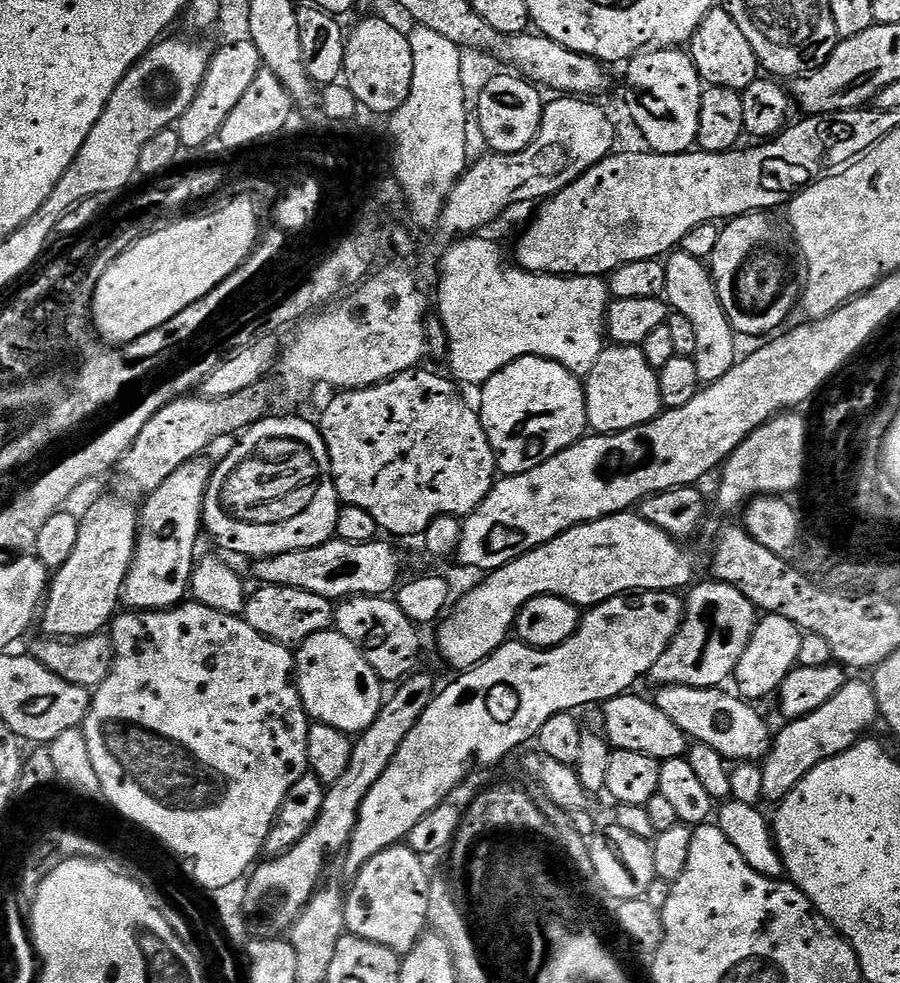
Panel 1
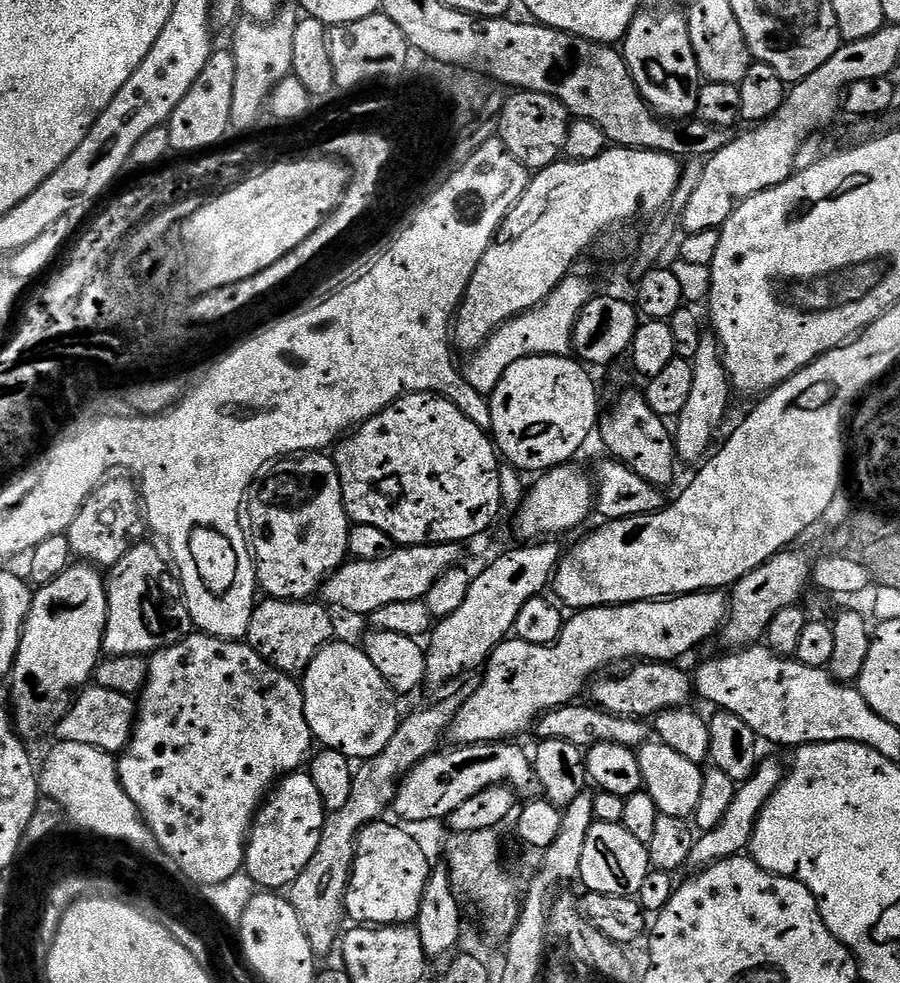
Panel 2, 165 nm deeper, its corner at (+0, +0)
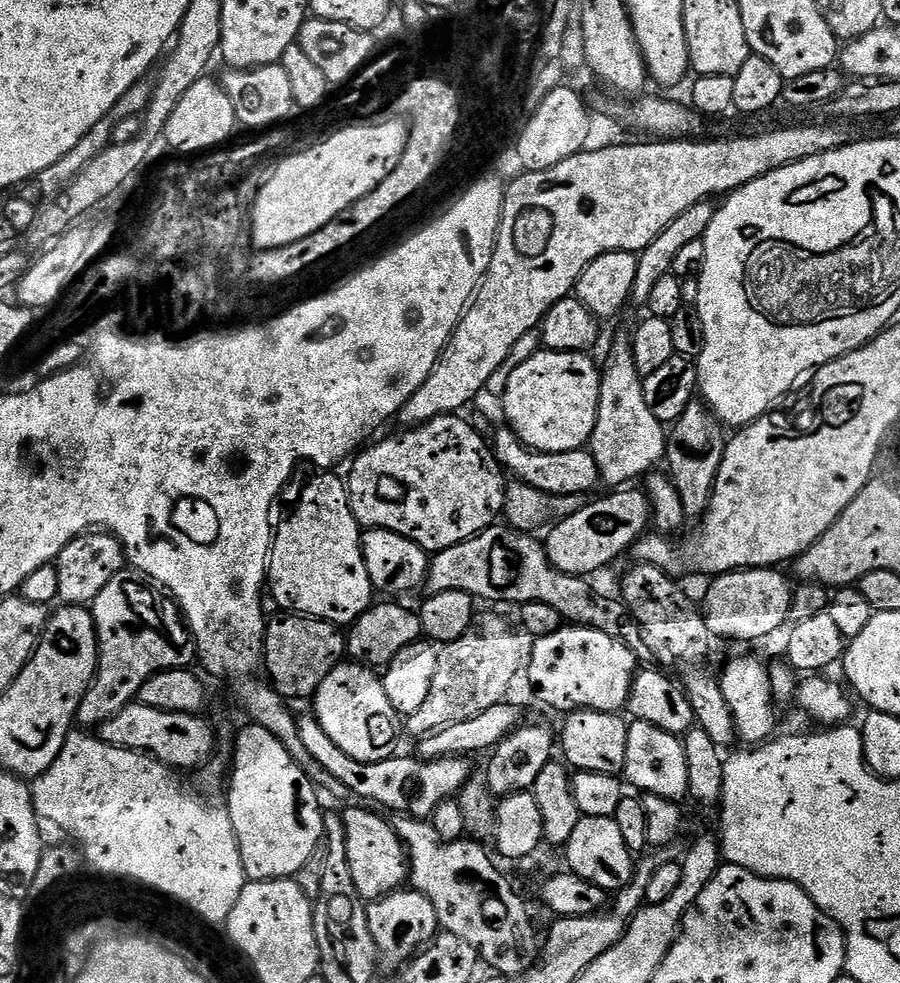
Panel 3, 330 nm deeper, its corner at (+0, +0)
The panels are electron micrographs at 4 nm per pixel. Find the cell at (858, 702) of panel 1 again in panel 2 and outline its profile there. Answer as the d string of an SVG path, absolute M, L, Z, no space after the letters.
M765 755L756 765L756 773L737 787L734 802L730 802L722 822L718 822L718 826L714 826L714 830L700 832L697 835L694 850L690 850L687 867L692 870L708 868L720 860L728 860L732 856L741 855L751 845L752 835L756 829L756 819L760 816L760 811L764 809L769 798L774 795L776 787L783 782L785 775L785 765L780 765L779 758Z

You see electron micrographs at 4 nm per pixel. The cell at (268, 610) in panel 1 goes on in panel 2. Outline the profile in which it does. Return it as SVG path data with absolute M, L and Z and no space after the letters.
M264 598L252 610L246 643L266 662L274 665L278 671L293 678L303 677L304 671L308 669L310 662L318 654L318 650L322 650L328 644L333 643L334 640L334 636L332 636L332 616L327 612L329 609L323 603L320 603L321 605L312 603L316 602L311 599L273 600Z

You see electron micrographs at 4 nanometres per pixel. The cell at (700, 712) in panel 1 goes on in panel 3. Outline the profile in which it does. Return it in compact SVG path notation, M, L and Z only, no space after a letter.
M568 624L549 636L538 636L531 641L530 655L526 660L526 676L536 691L536 696L548 708L567 714L570 712L615 712L627 709L632 684L638 675L637 653L630 650L618 638L610 638L602 630L587 628L581 624Z

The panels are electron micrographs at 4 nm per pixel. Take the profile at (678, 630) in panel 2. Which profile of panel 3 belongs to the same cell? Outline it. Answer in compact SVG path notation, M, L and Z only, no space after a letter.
M775 567L771 568L739 568L736 572L723 572L721 576L715 577L711 581L712 589L704 596L704 604L702 603L702 611L704 613L704 621L706 626L712 631L713 637L719 638L720 636L724 640L764 640L767 636L772 636L784 623L787 625L789 623L792 614L792 593L794 591L793 585L788 585L788 580L786 577L780 573Z

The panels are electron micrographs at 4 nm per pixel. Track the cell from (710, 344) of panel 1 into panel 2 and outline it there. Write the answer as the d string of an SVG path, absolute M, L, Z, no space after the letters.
M704 335L701 345L698 346L698 354L694 354L690 363L694 370L694 382L690 389L690 399L686 401L686 406L682 406L680 415L675 417L674 439L677 457L683 463L685 460L686 463L696 466L713 451L717 443L716 431L724 424L724 415L728 412L728 399L734 396L734 389L728 382L728 371L724 369L720 341L715 335Z

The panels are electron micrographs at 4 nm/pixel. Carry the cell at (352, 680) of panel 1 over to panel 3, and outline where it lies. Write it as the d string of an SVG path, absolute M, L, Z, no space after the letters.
M341 662L326 674L326 682L318 686L314 697L314 715L322 730L330 734L338 750L346 750L358 762L389 760L397 755L400 732L402 736L402 717L390 706L383 679L372 672L375 671L371 667L359 662Z

